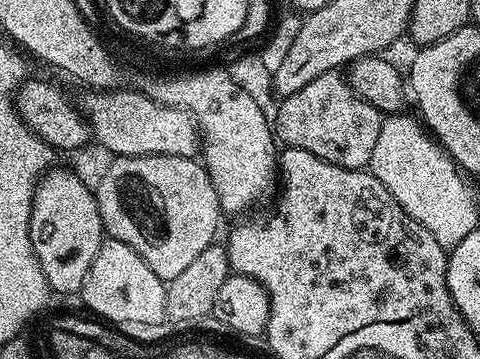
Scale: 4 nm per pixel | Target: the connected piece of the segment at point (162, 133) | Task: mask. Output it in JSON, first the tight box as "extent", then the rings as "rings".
{"extent":[79,89,199,158],"rings":[[[89,89],[79,106],[89,123],[92,138],[110,151],[110,156],[174,155],[194,158],[199,151],[199,132],[192,115],[147,98],[136,89]]]}

